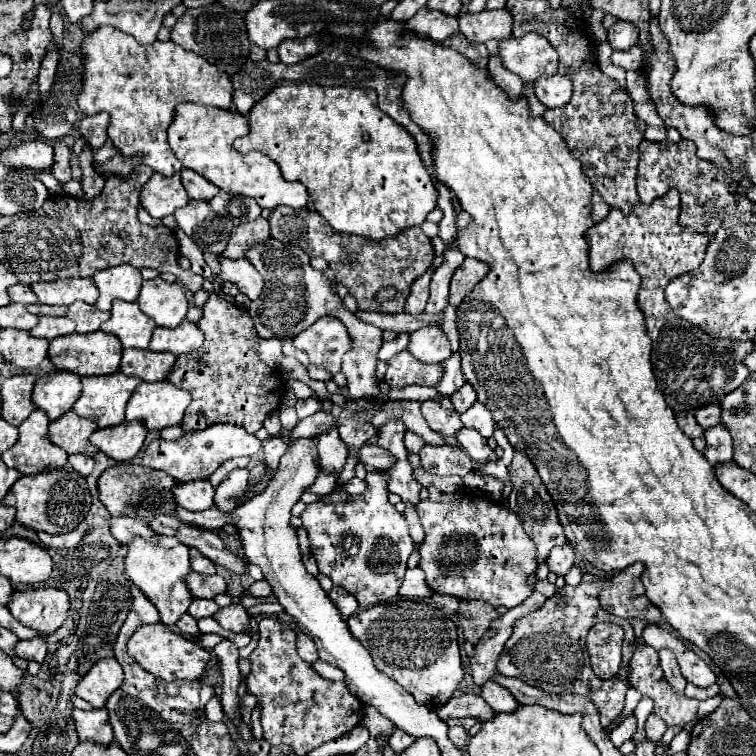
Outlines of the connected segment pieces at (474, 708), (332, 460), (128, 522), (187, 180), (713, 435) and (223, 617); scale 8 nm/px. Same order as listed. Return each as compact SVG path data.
M461 693L437 709L437 715L447 721L451 717L475 717L481 723L495 717L495 711L477 693Z
M332 427L317 437L317 449L321 455L321 465L333 471L341 471L345 465L347 445L341 441L337 427Z
M111 517L111 533L121 545L127 545L131 537L159 537L147 523L131 517Z
M181 169L181 181L183 181L183 187L187 189L189 197L191 199L203 199L203 201L209 201L219 189L209 183L207 179L203 179L199 173L193 173L191 169Z
M717 423L711 429L707 429L705 441L707 441L707 447L705 447L703 455L711 465L719 465L719 463L733 459L731 435L727 433L727 429L723 429L723 423Z
M229 605L215 613L215 621L227 631L243 633L247 629L245 625L251 623L251 615L241 605Z

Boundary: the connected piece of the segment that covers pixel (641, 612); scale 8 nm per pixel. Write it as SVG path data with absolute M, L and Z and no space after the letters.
M635 563L623 571L619 571L609 587L601 589L599 601L601 605L617 617L639 617L647 623L659 623L661 613L659 609L645 597L645 589L641 583L641 571L643 565Z

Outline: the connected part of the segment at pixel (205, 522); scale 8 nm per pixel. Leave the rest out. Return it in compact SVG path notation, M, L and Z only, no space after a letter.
M177 507L177 517L185 523L199 525L199 527L205 527L205 529L221 529L221 513L215 507L201 511L201 513L189 513L189 511Z

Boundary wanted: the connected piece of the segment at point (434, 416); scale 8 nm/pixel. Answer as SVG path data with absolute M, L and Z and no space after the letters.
M431 399L423 401L421 409L423 409L423 417L431 425L431 429L435 429L437 433L455 437L455 433L459 433L459 429L463 429L463 423L459 421L459 413L445 411L439 403L435 403Z

